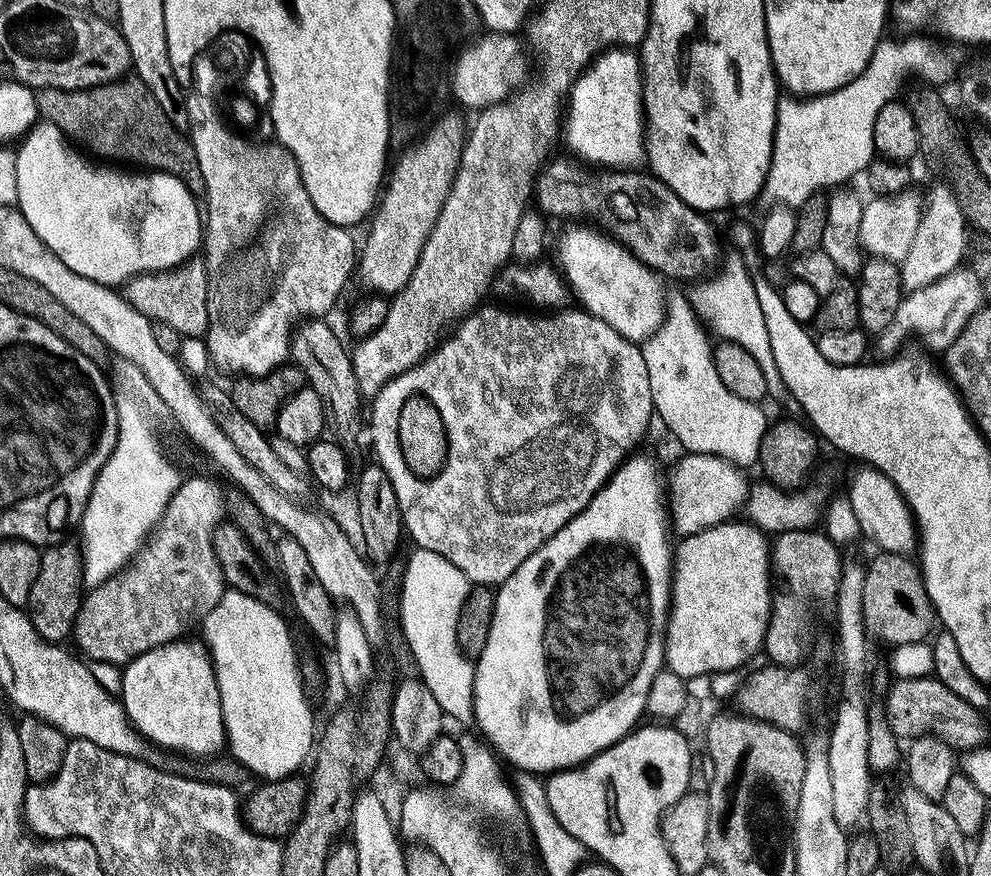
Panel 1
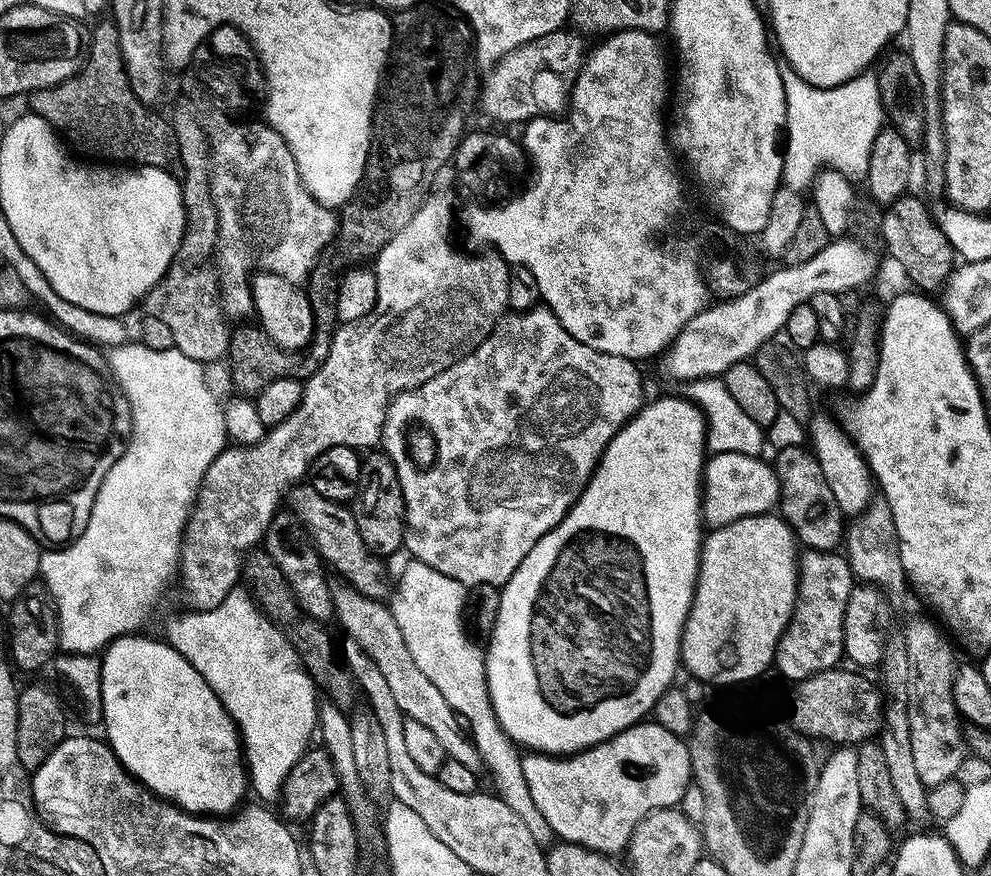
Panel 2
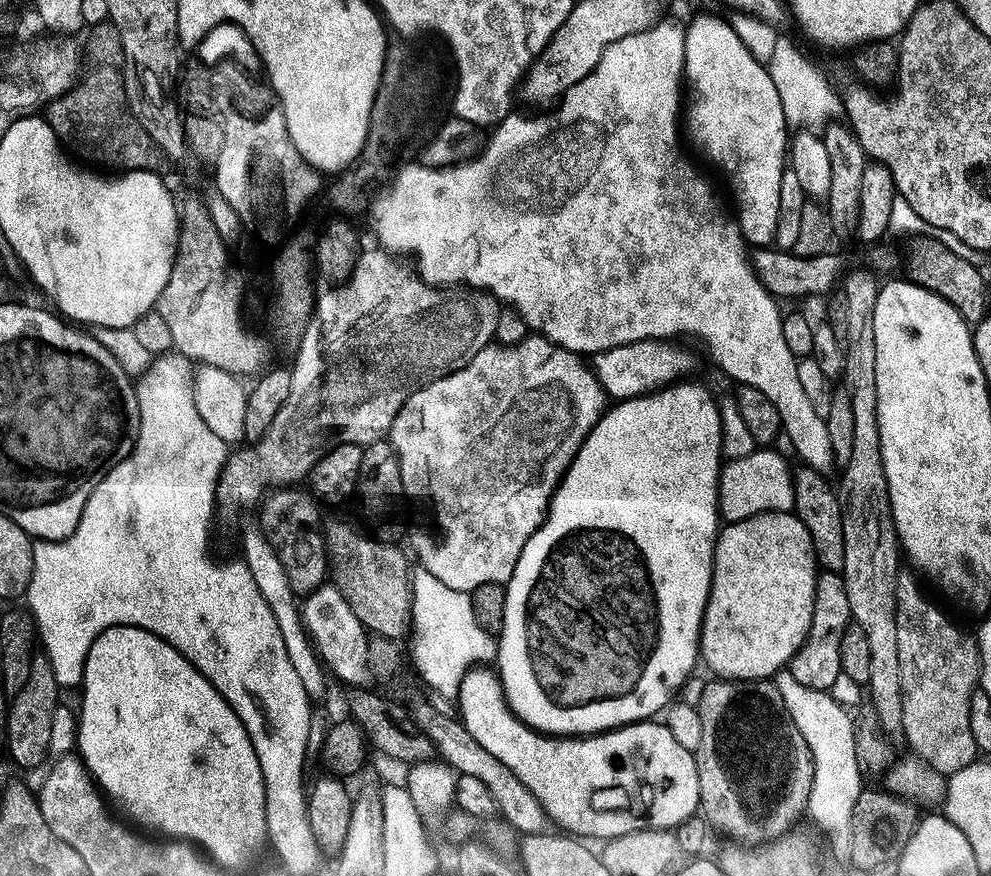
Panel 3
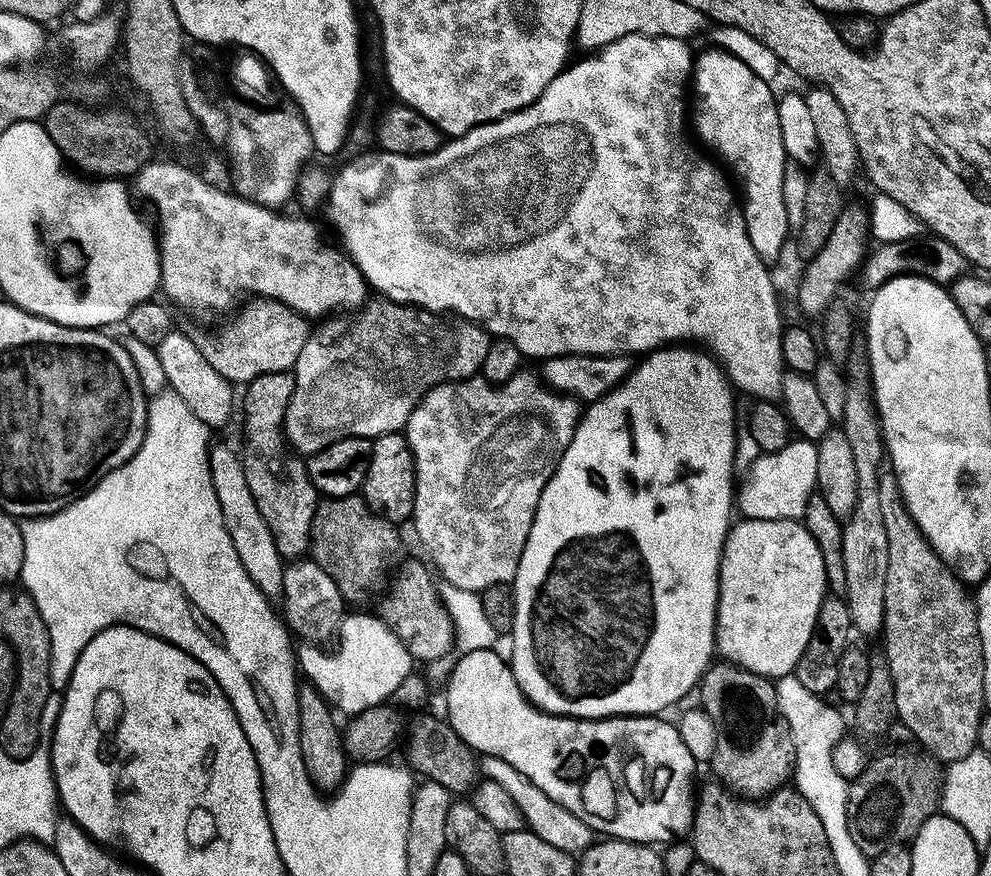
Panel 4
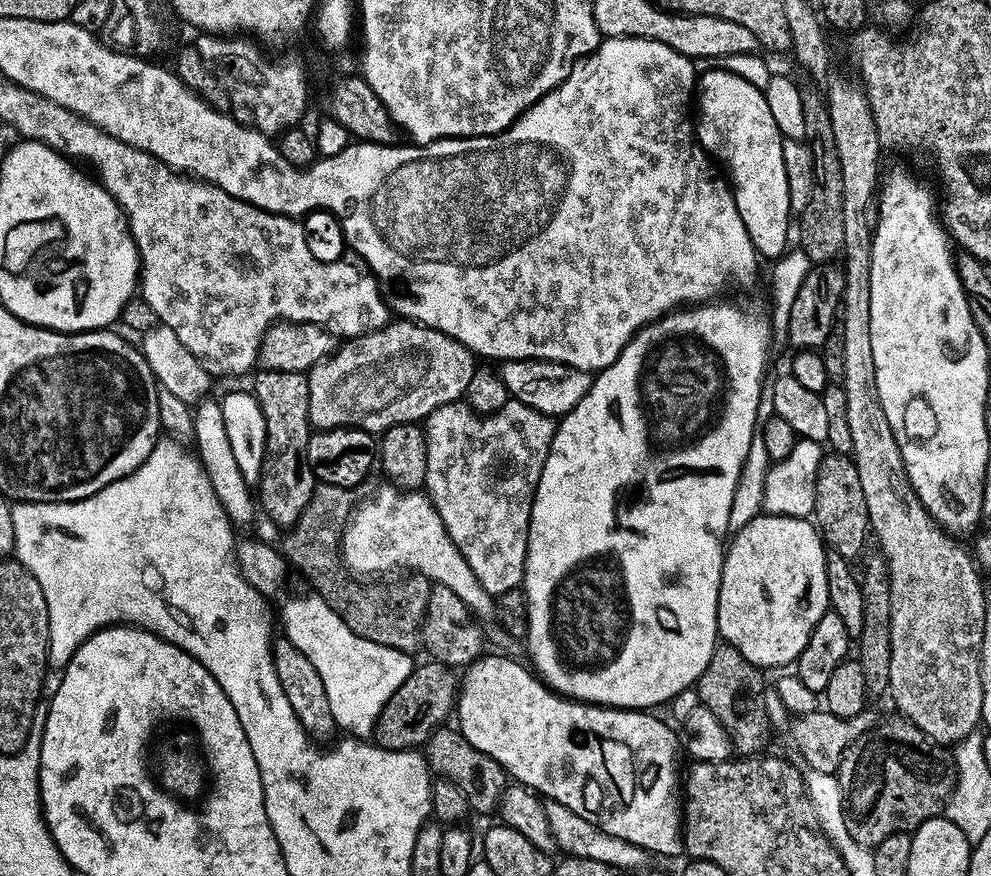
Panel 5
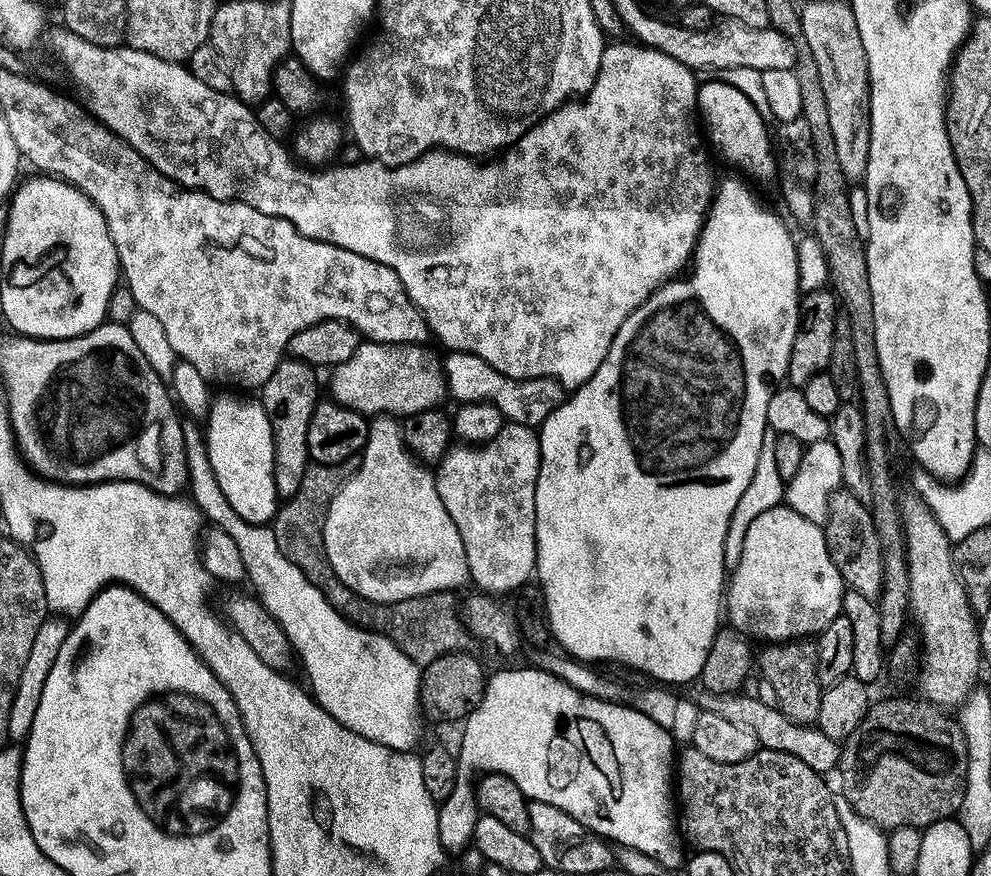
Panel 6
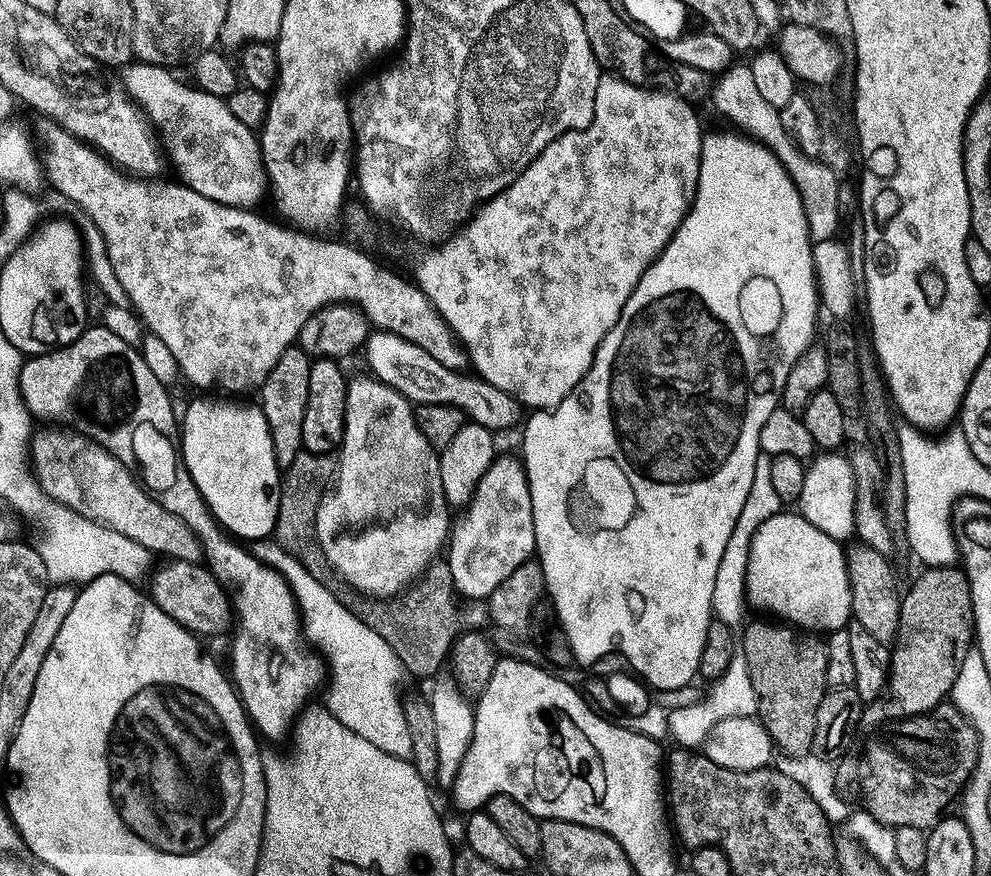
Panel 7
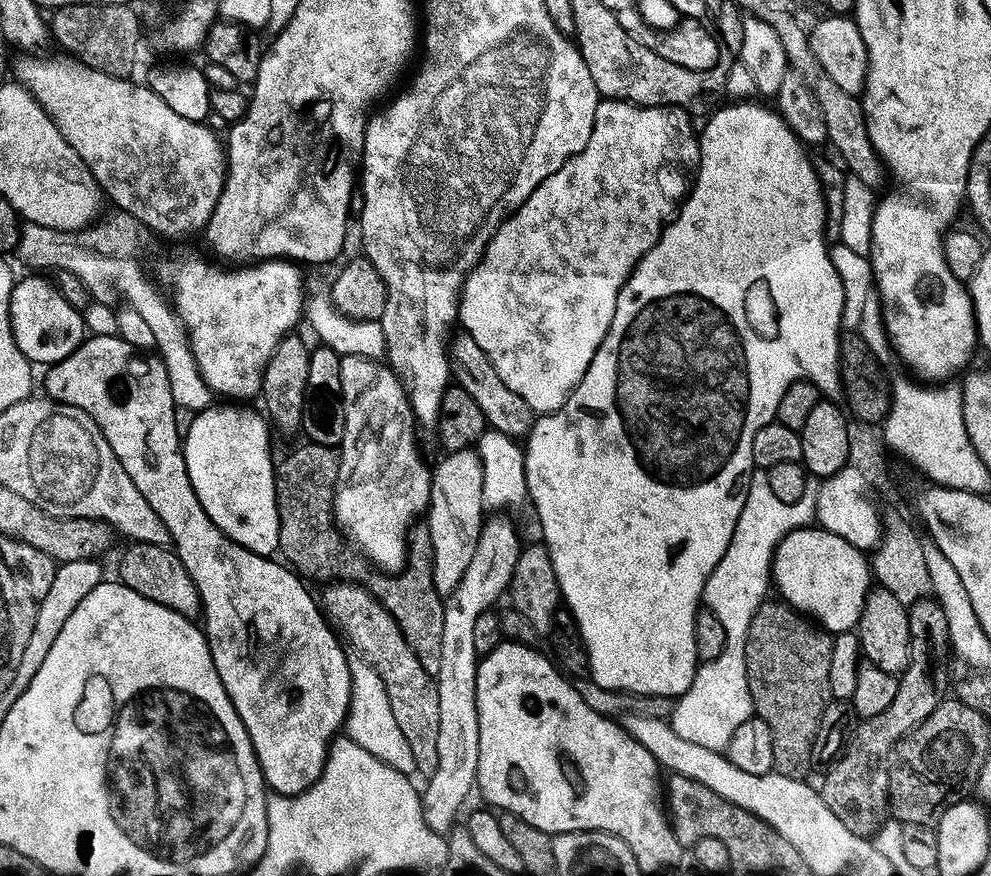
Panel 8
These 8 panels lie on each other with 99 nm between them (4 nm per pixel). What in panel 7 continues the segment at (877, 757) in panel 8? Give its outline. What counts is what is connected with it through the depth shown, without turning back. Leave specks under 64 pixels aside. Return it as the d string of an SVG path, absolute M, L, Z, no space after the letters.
M963 567L923 569L924 573L903 589L900 621L891 645L892 661L888 685L877 700L867 701L860 713L859 727L879 729L893 720L921 716L949 699L958 666L974 644L972 595Z

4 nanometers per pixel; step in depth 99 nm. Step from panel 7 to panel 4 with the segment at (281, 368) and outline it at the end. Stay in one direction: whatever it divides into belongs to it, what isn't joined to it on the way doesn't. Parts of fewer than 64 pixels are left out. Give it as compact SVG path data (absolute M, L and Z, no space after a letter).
M292 372L262 374L246 385L244 392L244 452L242 463L246 474L246 483L254 496L254 503L270 530L271 537L278 548L278 554L291 562L303 557L312 547L312 523L318 503L316 487L310 482L305 461L288 447L284 439L284 415L286 406L294 394L295 375Z

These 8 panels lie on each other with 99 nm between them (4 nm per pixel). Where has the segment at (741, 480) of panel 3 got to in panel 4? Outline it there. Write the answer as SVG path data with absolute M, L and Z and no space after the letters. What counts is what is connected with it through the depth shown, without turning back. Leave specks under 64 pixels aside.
M796 438L777 452L761 454L743 473L734 492L734 504L745 520L800 520L808 499L817 491L818 454L811 440Z

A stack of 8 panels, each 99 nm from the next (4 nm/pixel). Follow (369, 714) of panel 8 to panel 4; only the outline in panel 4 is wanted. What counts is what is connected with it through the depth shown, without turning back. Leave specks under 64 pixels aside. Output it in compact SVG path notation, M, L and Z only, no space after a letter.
M352 614L345 615L338 627L338 648L336 654L324 652L313 643L303 643L296 650L297 665L299 671L304 675L309 683L312 683L317 690L334 705L346 713L346 716L353 716L361 713L362 710L369 709L370 706L383 703L393 697L402 682L413 673L414 659L408 652L406 646L391 632L388 625L379 615L373 614Z

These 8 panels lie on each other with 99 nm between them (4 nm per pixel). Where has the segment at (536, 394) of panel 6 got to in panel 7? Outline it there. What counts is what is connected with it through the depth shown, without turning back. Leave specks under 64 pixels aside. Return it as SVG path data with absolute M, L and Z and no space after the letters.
M374 330L369 333L364 347L367 368L377 380L402 393L413 405L453 405L462 409L469 421L476 422L493 432L506 430L521 423L522 406L505 391L486 383L480 377L463 371L450 370L435 361L426 350L389 332Z

